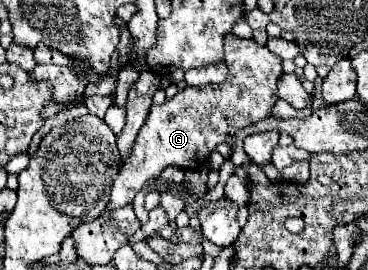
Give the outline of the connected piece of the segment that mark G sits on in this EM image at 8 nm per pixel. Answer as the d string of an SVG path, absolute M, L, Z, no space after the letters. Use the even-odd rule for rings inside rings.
M227 33L225 61L229 75L223 83L185 87L165 103L151 105L149 117L137 135L133 151L121 165L119 177L113 183L109 209L131 205L133 197L145 187L145 183L159 177L167 165L177 165L181 169L201 167L225 135L235 135L239 129L269 117L277 99L277 79L283 75L281 59L269 53L267 47L259 47L253 39L239 39L233 33Z

